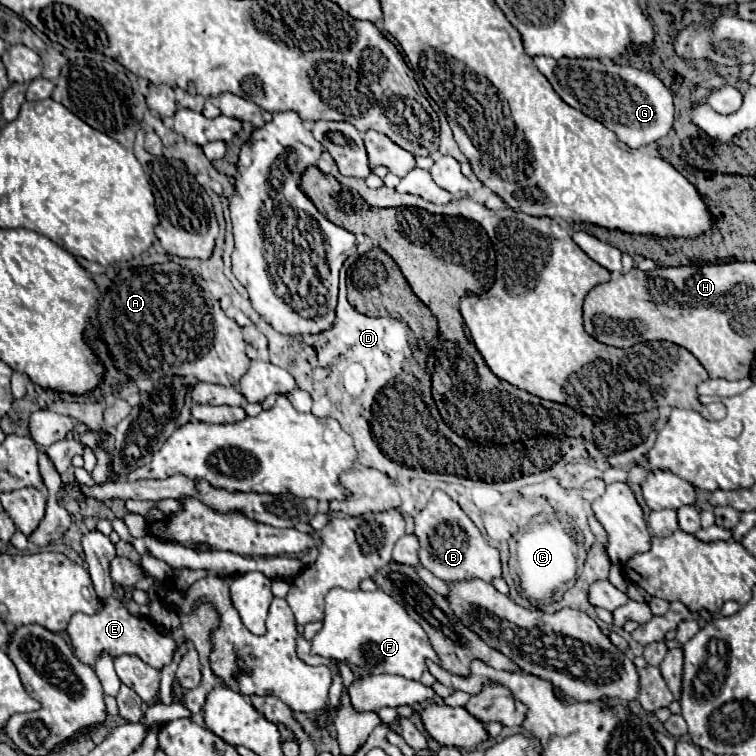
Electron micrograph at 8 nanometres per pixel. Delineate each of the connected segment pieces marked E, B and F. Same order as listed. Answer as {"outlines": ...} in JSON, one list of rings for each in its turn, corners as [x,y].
{"outlines":[[[[112,596],[112,600],[108,600],[104,604],[104,608],[92,616],[80,614],[80,612],[76,616],[72,616],[72,620],[68,624],[68,634],[70,634],[76,656],[80,656],[80,660],[90,666],[96,662],[96,656],[102,650],[108,650],[112,656],[136,654],[152,668],[162,670],[166,664],[172,662],[174,650],[176,650],[176,644],[168,632],[160,630],[150,618],[132,616],[116,596]]],[[[436,490],[426,508],[416,516],[416,536],[420,536],[420,564],[444,582],[480,578],[490,582],[502,576],[500,554],[480,534],[476,524],[462,512],[462,508],[442,490]]],[[[334,588],[328,592],[322,630],[314,634],[310,654],[344,662],[356,676],[398,674],[408,680],[420,680],[426,670],[426,658],[438,658],[436,652],[432,652],[422,626],[380,588],[374,592]]]]}

